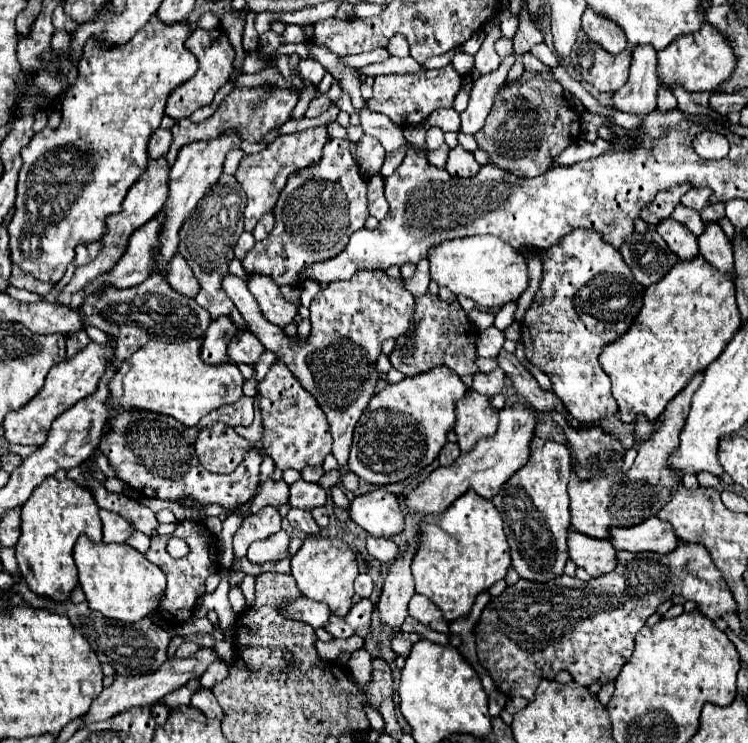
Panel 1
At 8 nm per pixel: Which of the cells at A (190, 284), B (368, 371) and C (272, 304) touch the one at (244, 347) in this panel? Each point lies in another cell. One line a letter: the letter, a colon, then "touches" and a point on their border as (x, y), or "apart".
A: apart
B: touches (256, 337)
C: apart

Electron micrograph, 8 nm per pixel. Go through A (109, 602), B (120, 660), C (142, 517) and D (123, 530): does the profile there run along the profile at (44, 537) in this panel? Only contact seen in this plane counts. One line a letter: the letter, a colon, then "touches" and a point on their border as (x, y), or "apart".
A: touches (73, 557)
B: touches (42, 596)
C: touches (95, 499)
D: touches (101, 524)

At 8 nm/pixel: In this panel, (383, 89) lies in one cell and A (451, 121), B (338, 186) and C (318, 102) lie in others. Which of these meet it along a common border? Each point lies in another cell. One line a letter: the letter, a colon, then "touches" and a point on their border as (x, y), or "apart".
A: touches (437, 109)
B: apart
C: apart

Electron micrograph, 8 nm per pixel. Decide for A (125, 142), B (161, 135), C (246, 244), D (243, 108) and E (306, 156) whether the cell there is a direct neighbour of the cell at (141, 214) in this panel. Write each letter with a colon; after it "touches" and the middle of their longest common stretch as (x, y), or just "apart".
A: touches (122, 202)
B: touches (157, 157)
C: apart
D: touches (167, 161)
E: apart

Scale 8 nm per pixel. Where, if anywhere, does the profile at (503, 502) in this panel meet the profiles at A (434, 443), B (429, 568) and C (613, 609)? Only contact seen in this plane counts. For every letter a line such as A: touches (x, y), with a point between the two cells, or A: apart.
A: apart
B: touches (503, 531)
C: touches (540, 582)

